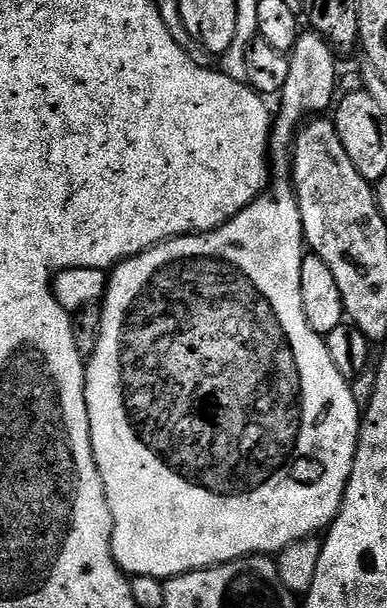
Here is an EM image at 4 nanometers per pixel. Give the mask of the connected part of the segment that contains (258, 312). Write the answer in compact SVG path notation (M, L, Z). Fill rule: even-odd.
M312 30L302 31L301 37L295 42L293 51L289 57L291 62L291 70L287 73L287 86L283 86L279 103L281 109L276 109L275 123L271 128L271 139L269 142L269 151L271 153L271 176L269 187L265 189L261 195L255 197L242 212L235 214L226 224L219 226L210 232L197 232L194 236L176 236L174 240L165 240L161 244L156 244L154 248L149 248L145 252L140 252L138 256L130 256L128 260L122 260L108 273L109 284L105 287L105 294L100 301L101 309L101 329L99 330L99 342L95 346L95 350L87 358L85 366L85 401L87 402L87 414L89 415L89 425L91 426L91 446L93 447L93 457L97 463L99 474L103 478L103 486L107 494L107 502L111 510L111 518L113 519L113 537L111 538L111 550L113 551L113 561L120 566L122 572L130 577L134 576L150 576L162 582L170 580L172 576L182 576L188 572L195 570L203 570L204 568L214 568L220 564L226 564L232 560L238 560L244 556L255 556L258 554L276 554L282 552L288 544L294 544L295 541L305 539L308 536L317 536L324 533L329 525L333 523L334 518L339 514L341 503L343 502L343 494L347 490L347 482L351 478L351 470L355 462L355 454L357 453L357 439L361 433L361 422L363 419L363 408L355 402L353 397L353 389L350 381L343 374L339 374L339 370L335 370L335 362L331 362L331 354L325 345L325 336L322 333L311 330L311 326L307 322L307 314L303 314L303 298L301 297L301 267L303 266L303 258L307 254L307 245L305 243L305 231L301 225L301 215L299 214L299 206L297 205L297 193L293 191L293 181L290 179L293 171L293 141L296 140L301 118L306 119L308 116L316 114L325 114L325 112L334 107L337 92L337 60L333 47L319 35L318 32Z

